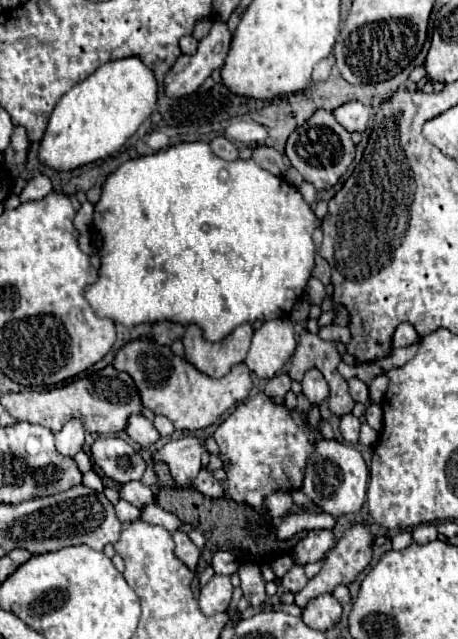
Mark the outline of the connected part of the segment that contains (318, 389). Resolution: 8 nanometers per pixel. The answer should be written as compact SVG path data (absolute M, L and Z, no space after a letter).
M311 369L311 371L305 373L305 377L301 381L301 387L303 387L303 393L307 395L307 399L311 403L319 405L323 399L329 397L329 385L327 385L323 373L317 371L317 369Z

